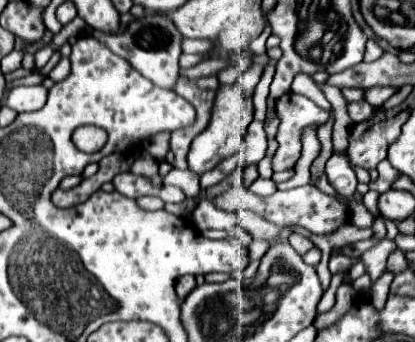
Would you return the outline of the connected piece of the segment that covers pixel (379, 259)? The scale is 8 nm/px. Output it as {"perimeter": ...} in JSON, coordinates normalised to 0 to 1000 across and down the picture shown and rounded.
{"perimeter":[[[925,696],[911,719],[892,725],[887,737],[877,737],[867,749],[877,778],[882,778],[882,801],[896,813],[896,830],[930,795],[930,754],[949,725],[954,725],[954,713],[945,702],[935,702],[935,696]]]}

